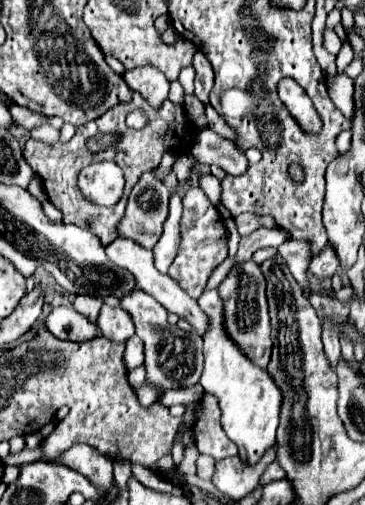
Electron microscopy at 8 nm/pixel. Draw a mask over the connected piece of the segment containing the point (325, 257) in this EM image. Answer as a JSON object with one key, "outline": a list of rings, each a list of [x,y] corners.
{"outline":[[[330,244],[308,264],[308,272],[316,276],[320,282],[328,282],[336,274],[336,270],[338,270],[338,258]]]}

